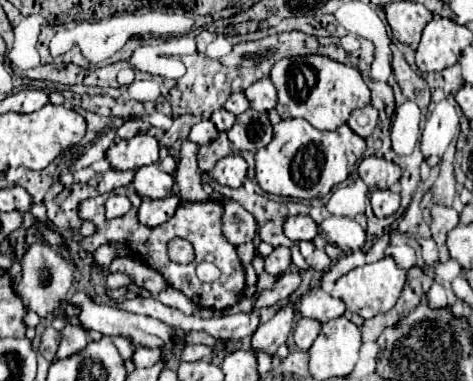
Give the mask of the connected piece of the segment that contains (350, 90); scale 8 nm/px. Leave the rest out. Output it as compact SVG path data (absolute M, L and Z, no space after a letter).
M297 56L279 60L269 78L279 92L275 108L279 116L305 118L317 130L335 130L343 126L353 110L365 108L371 102L371 92L363 82L361 72L327 56Z

